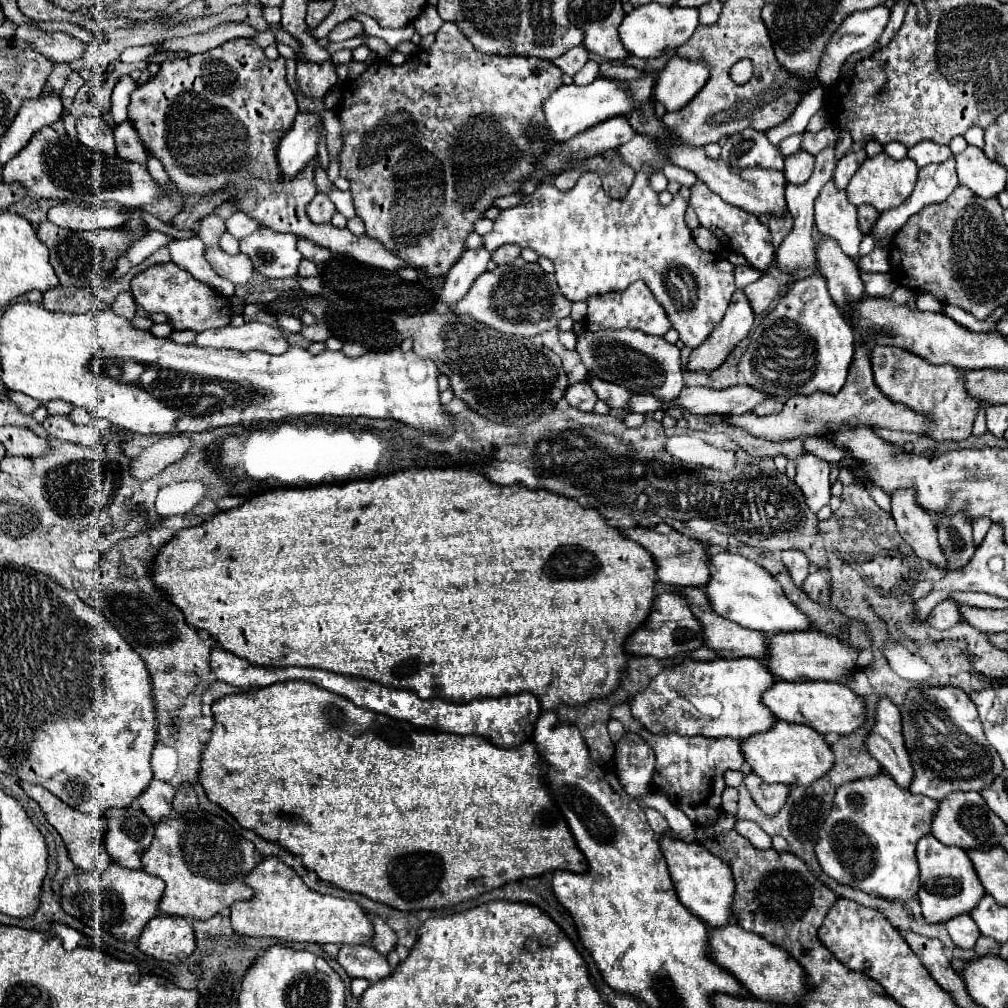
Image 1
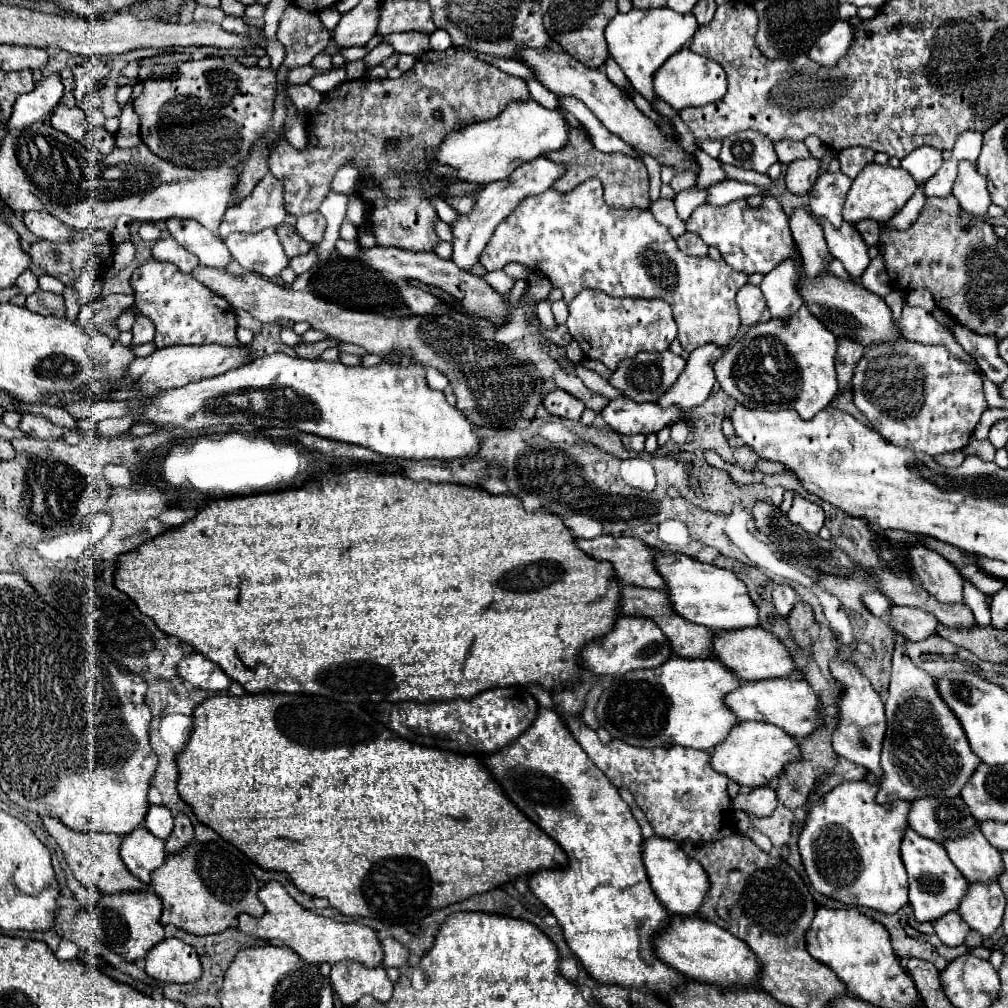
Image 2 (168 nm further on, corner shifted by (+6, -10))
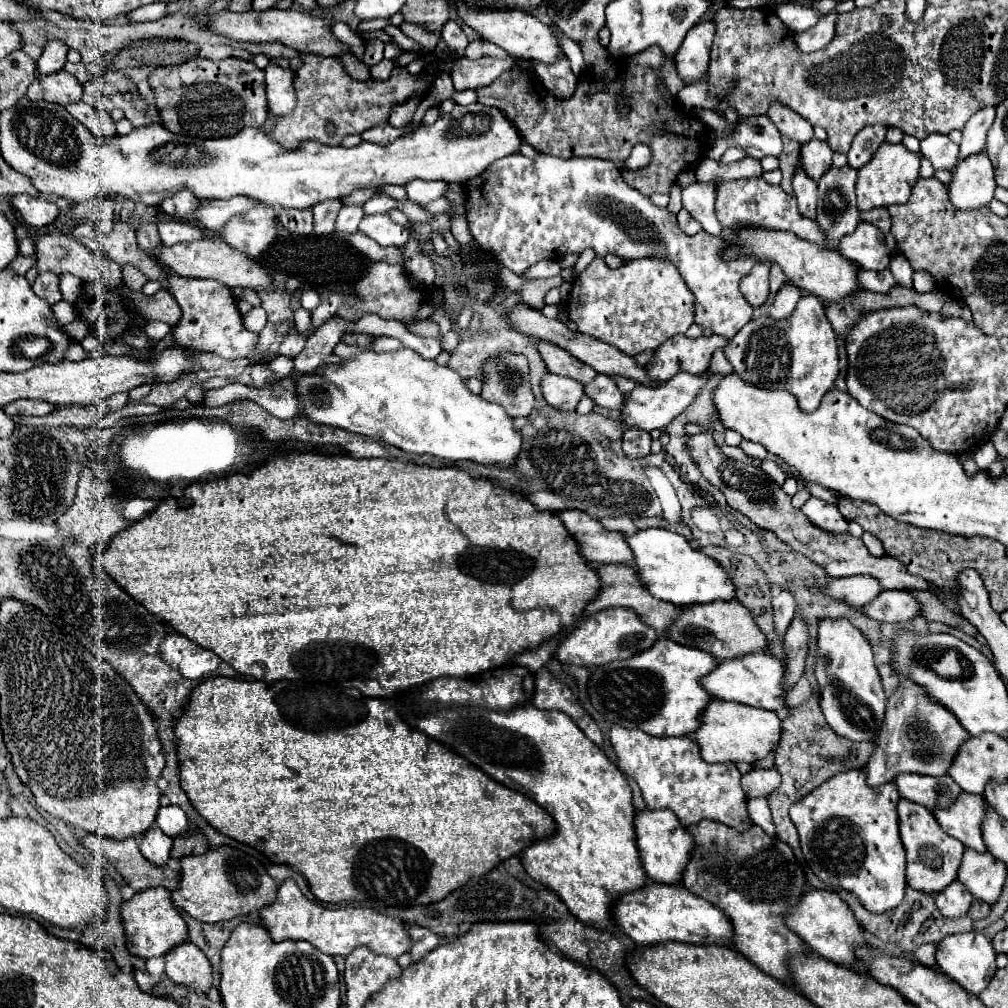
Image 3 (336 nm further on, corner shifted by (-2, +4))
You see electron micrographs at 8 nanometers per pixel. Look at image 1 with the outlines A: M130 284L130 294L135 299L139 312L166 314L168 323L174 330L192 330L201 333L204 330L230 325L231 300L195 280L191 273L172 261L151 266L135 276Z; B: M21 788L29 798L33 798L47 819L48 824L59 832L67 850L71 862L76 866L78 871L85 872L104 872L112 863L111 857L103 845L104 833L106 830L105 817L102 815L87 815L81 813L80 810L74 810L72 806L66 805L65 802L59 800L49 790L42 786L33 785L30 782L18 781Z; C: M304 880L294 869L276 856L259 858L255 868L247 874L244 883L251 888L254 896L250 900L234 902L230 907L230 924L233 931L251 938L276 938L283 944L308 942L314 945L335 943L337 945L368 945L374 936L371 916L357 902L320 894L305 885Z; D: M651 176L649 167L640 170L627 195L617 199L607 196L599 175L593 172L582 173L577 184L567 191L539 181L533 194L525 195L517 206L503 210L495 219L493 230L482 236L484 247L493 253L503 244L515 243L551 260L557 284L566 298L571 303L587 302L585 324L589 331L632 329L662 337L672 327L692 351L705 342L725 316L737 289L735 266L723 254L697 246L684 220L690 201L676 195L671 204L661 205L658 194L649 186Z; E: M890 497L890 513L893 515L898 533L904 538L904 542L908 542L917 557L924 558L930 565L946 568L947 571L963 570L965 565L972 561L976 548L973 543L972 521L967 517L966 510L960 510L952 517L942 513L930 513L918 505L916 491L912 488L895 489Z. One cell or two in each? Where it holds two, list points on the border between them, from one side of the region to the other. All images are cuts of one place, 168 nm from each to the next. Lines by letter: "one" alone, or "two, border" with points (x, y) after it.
A: one
B: one
C: one
D: two, border (586, 301), (594, 294), (618, 291), (633, 281), (641, 280), (650, 289), (672, 326)
E: two, border (935, 514), (937, 541), (947, 562), (946, 567)

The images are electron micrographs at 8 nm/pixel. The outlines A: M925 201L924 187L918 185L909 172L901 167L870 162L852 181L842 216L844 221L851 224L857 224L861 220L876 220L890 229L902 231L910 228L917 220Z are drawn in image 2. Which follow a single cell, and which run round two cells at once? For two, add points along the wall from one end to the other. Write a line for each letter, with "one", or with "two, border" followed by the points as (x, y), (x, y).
A: two, border (918, 185), (900, 210), (885, 224)

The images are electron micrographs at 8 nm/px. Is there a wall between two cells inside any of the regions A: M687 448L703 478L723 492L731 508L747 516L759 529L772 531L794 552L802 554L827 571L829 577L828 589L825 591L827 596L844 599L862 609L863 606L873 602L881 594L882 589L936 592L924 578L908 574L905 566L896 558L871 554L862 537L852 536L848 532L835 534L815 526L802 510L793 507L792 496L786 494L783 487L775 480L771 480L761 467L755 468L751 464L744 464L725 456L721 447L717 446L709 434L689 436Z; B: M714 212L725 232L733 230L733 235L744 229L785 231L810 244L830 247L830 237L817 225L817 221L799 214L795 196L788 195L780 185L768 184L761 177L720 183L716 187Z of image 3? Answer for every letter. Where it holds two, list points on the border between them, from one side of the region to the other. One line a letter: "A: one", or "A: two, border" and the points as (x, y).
A: two, border (829, 578), (831, 576), (841, 577), (865, 574), (874, 577), (882, 588)
B: one

